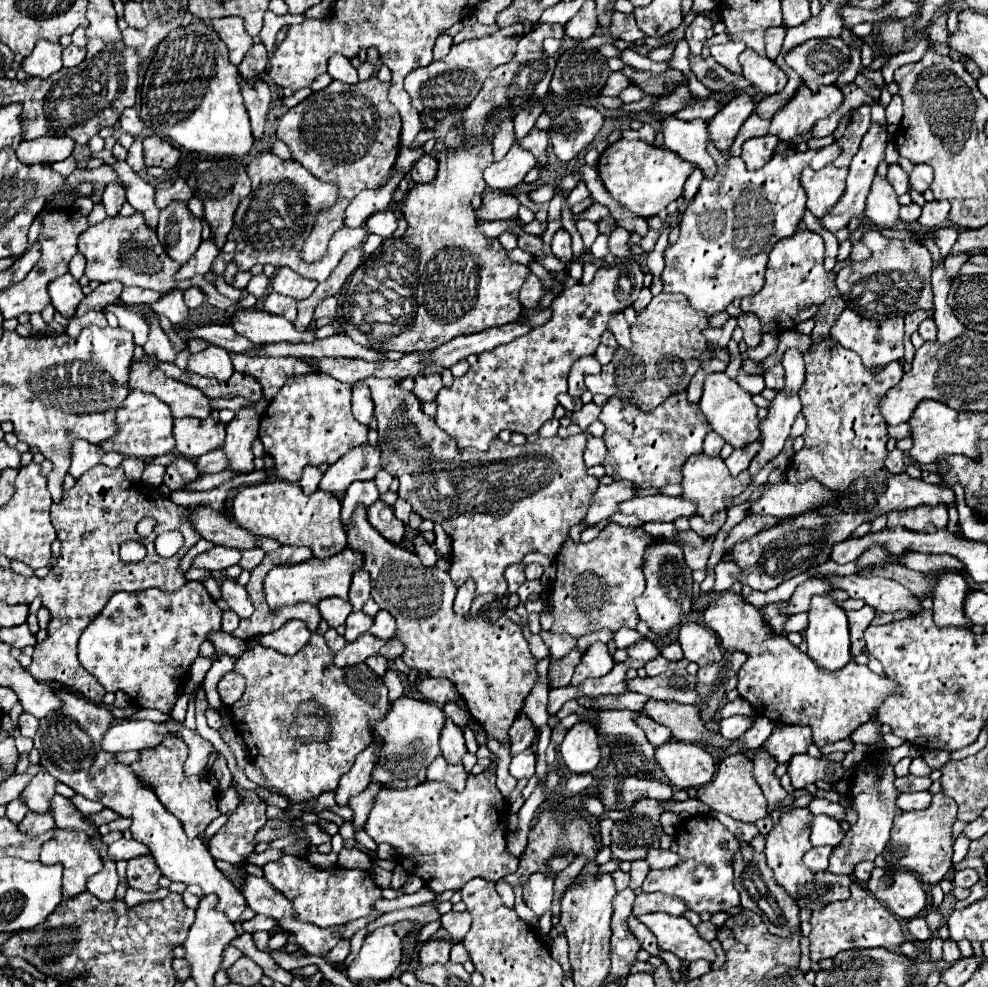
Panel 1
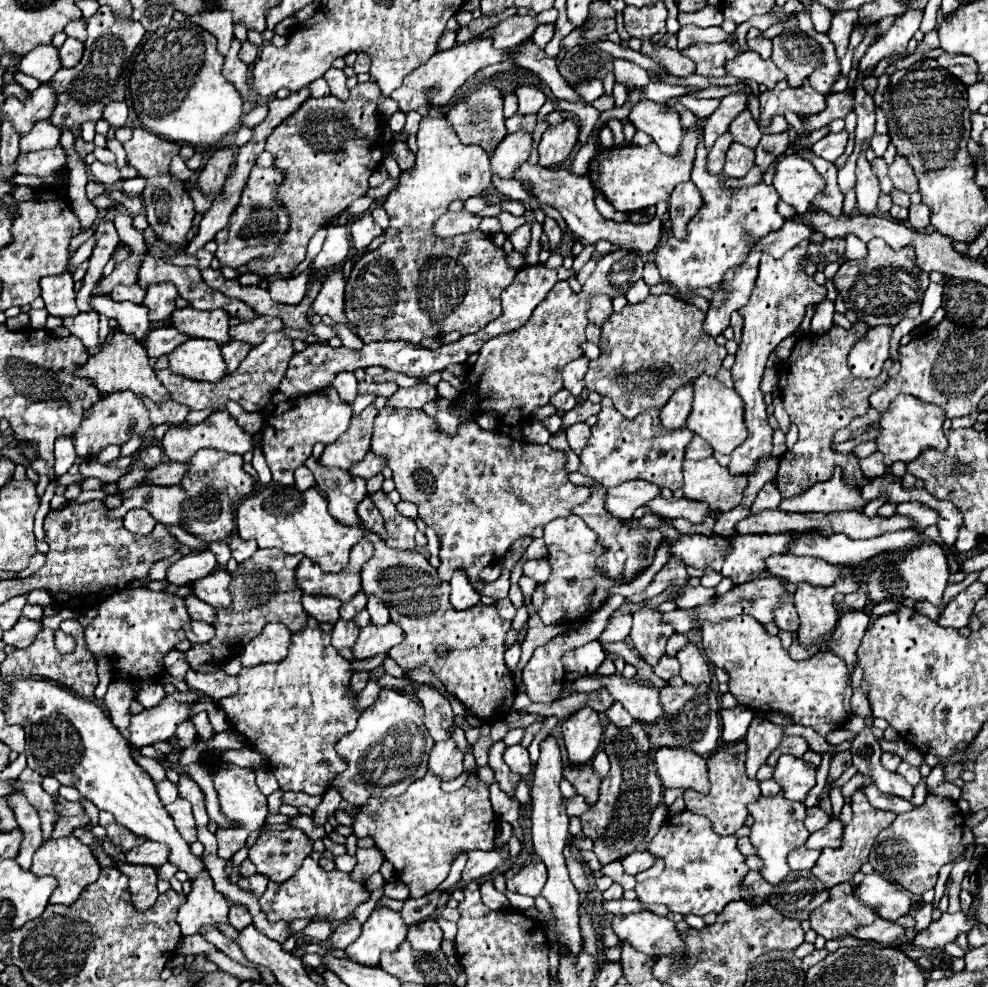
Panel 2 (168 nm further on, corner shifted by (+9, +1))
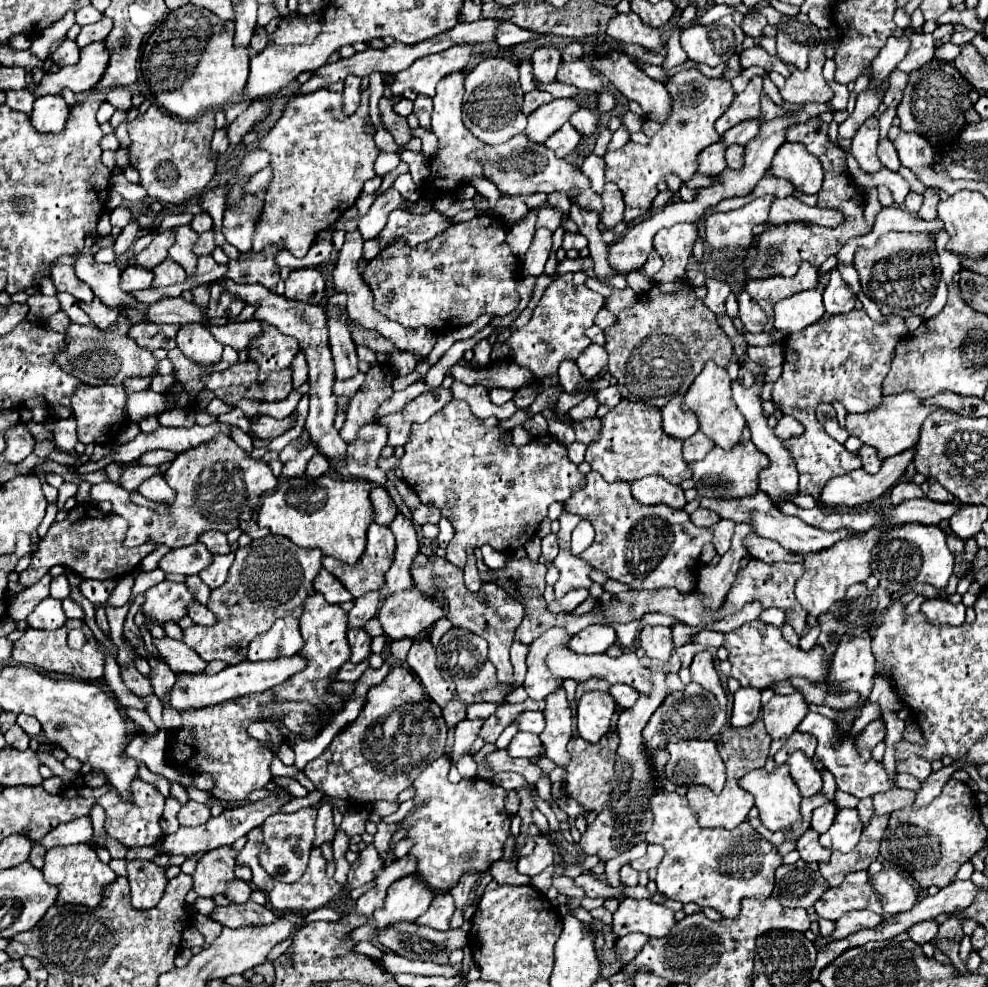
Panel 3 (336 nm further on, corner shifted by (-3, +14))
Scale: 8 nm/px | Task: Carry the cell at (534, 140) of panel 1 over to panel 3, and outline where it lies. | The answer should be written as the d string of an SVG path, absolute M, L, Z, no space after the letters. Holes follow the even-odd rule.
M532 90L532 92L528 92L528 94L524 94L524 102L522 102L522 112L528 116L528 114L532 114L538 106L542 106L542 104L548 104L548 102L552 102L554 98L552 98L552 94L548 94L548 92L542 92L542 90Z

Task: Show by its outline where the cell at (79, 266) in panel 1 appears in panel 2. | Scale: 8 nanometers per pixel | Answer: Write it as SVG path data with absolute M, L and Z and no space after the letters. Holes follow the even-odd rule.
M94 235L74 253L74 257L72 257L72 271L76 269L76 267L80 267L84 261L88 261L90 259L90 255L92 255L92 251L94 251L94 247L96 247L96 239L94 239Z

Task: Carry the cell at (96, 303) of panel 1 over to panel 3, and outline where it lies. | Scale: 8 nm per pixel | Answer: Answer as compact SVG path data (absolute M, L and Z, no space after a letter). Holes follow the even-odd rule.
M170 230L162 232L162 240L160 236L156 236L158 240L152 240L142 252L136 254L136 266L146 268L146 270L154 270L158 264L162 264L168 256L168 248L174 242L174 236Z

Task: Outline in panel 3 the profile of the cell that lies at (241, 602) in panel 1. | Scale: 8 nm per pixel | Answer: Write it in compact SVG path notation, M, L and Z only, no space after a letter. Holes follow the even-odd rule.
M226 554L226 556L214 556L214 562L212 566L208 566L208 570L202 570L200 572L200 578L210 586L210 588L218 588L226 582L226 574L228 574L228 568L232 566L234 562L234 554Z

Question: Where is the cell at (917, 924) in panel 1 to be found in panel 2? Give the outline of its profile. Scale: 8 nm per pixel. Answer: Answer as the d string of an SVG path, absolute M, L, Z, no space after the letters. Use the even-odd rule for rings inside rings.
M876 919L872 925L868 927L856 927L856 939L862 939L862 941L880 941L880 943L892 943L894 939L902 937L904 935L904 929L892 921L886 921L886 919Z

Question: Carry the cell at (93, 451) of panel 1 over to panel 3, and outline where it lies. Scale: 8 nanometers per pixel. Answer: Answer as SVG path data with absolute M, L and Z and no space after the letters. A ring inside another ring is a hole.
M66 418L66 420L58 420L54 424L54 442L60 450L64 452L72 452L76 442L78 442L78 436L76 436L76 422L74 418Z

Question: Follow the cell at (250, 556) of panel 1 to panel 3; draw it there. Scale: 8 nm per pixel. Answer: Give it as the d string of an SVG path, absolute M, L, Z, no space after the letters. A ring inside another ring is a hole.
M250 520L250 522L240 522L240 530L242 530L242 532L246 532L248 536L252 536L254 540L256 540L256 538L263 538L270 534L269 528L260 528L254 520Z

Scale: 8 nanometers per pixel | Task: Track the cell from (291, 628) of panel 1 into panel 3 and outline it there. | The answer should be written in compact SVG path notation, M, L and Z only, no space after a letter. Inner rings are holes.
M292 616L278 618L268 632L262 632L250 642L248 660L272 660L278 656L294 656L302 650L298 620Z

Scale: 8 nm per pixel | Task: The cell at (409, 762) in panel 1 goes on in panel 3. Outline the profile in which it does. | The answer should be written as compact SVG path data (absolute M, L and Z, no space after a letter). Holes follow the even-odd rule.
M394 666L384 682L368 690L368 698L360 716L350 722L318 758L306 764L304 774L314 782L316 790L324 792L330 798L344 798L348 802L396 802L398 794L410 788L428 764L444 756L446 732L448 726L442 718L442 710L428 698L418 678L408 668Z

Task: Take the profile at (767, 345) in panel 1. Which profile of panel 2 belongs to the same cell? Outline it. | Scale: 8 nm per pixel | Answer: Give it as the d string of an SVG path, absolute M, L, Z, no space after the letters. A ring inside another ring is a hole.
M648 295L644 303L628 303L620 313L612 313L608 323L602 327L602 353L598 359L590 361L590 369L586 373L586 389L610 397L614 407L628 419L652 407L662 409L676 389L686 387L698 375L706 373L714 377L722 365L722 359L726 357L726 349L716 345L714 337L704 331L704 319L706 313L672 295Z

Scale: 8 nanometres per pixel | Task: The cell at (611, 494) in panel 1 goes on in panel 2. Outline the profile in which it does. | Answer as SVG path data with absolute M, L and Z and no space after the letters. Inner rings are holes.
M626 481L608 489L606 509L618 519L632 519L634 511L660 495L660 487L648 481Z

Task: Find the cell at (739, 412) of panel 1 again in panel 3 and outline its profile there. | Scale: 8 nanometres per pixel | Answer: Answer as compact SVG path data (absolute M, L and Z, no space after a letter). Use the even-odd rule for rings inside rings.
M708 362L704 366L704 370L700 372L700 376L688 388L688 394L684 396L684 408L692 410L698 416L700 430L708 438L712 438L720 448L730 450L740 442L742 430L746 426L746 418L740 414L740 410L736 410L736 404L732 402L730 376L728 376L726 368L720 368L716 362Z

